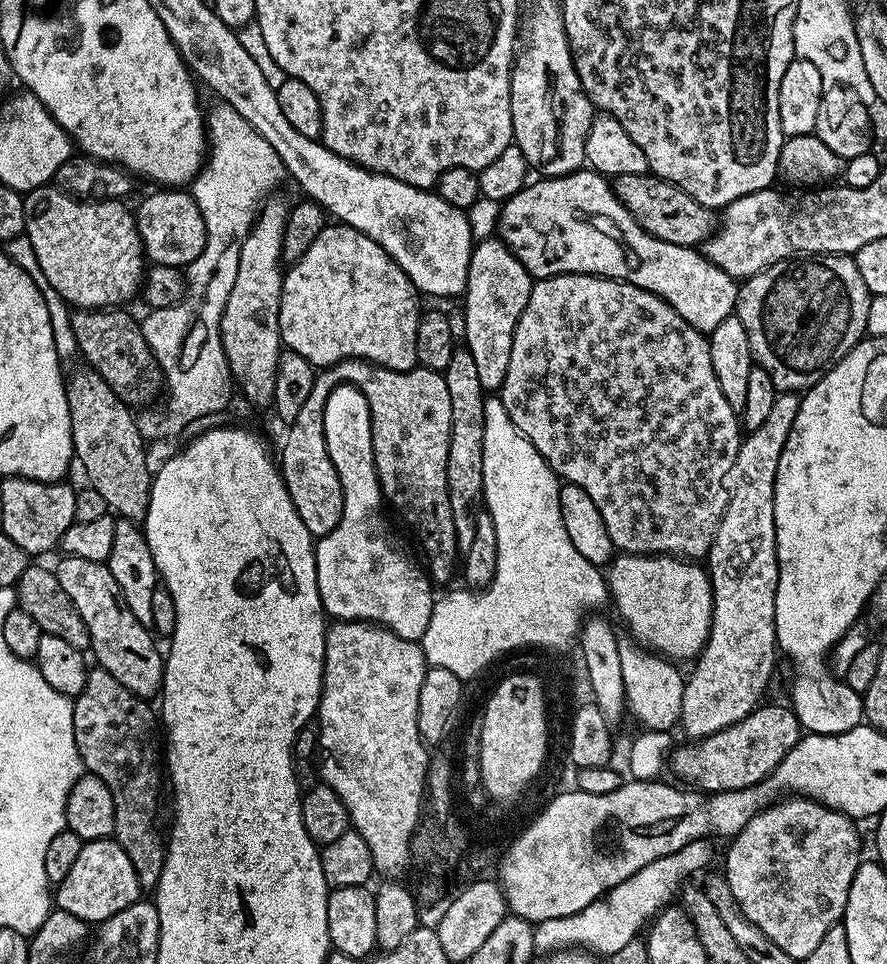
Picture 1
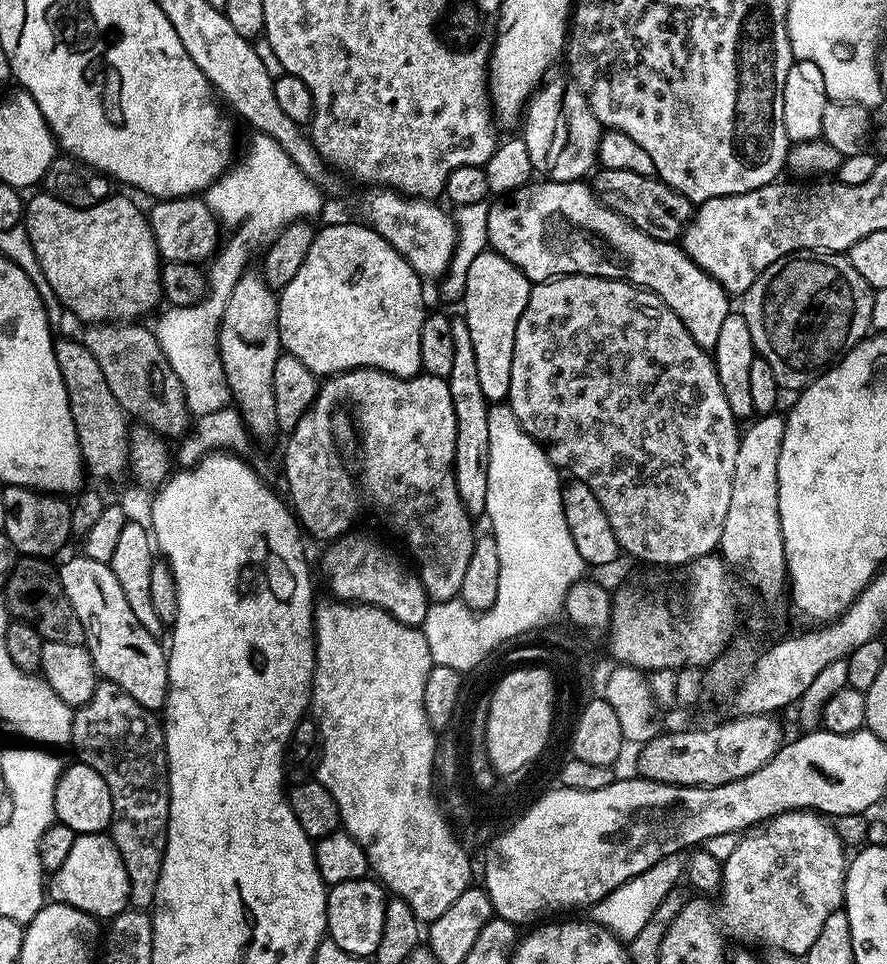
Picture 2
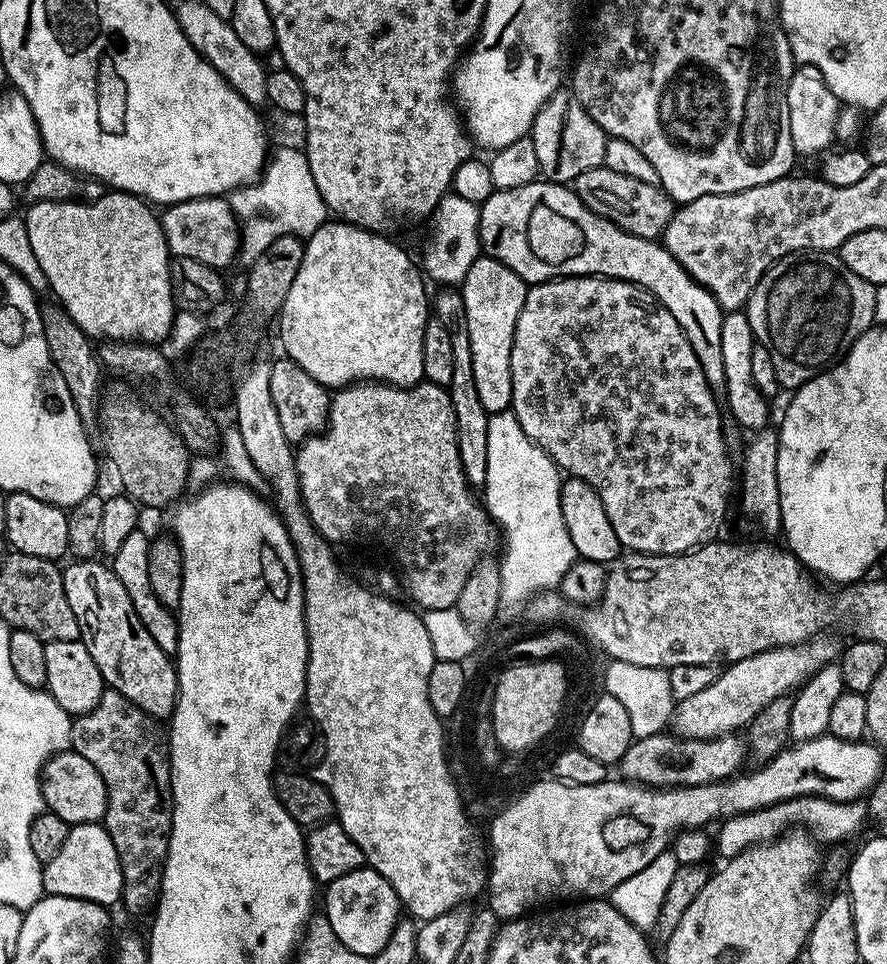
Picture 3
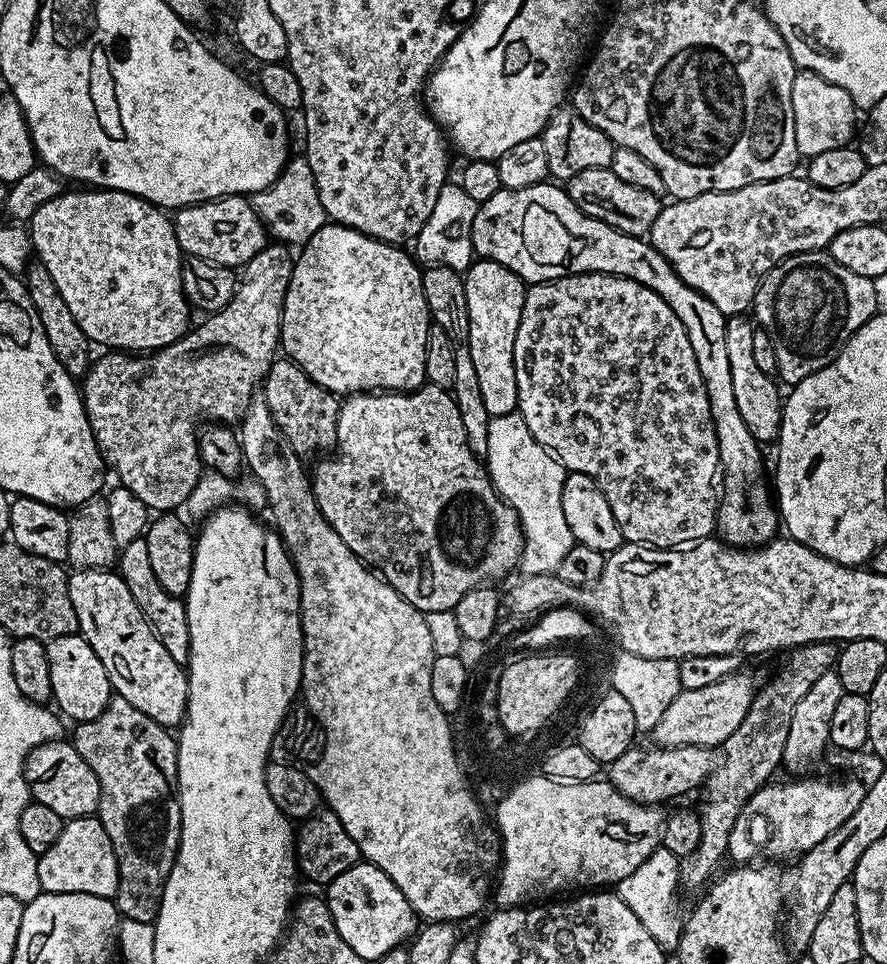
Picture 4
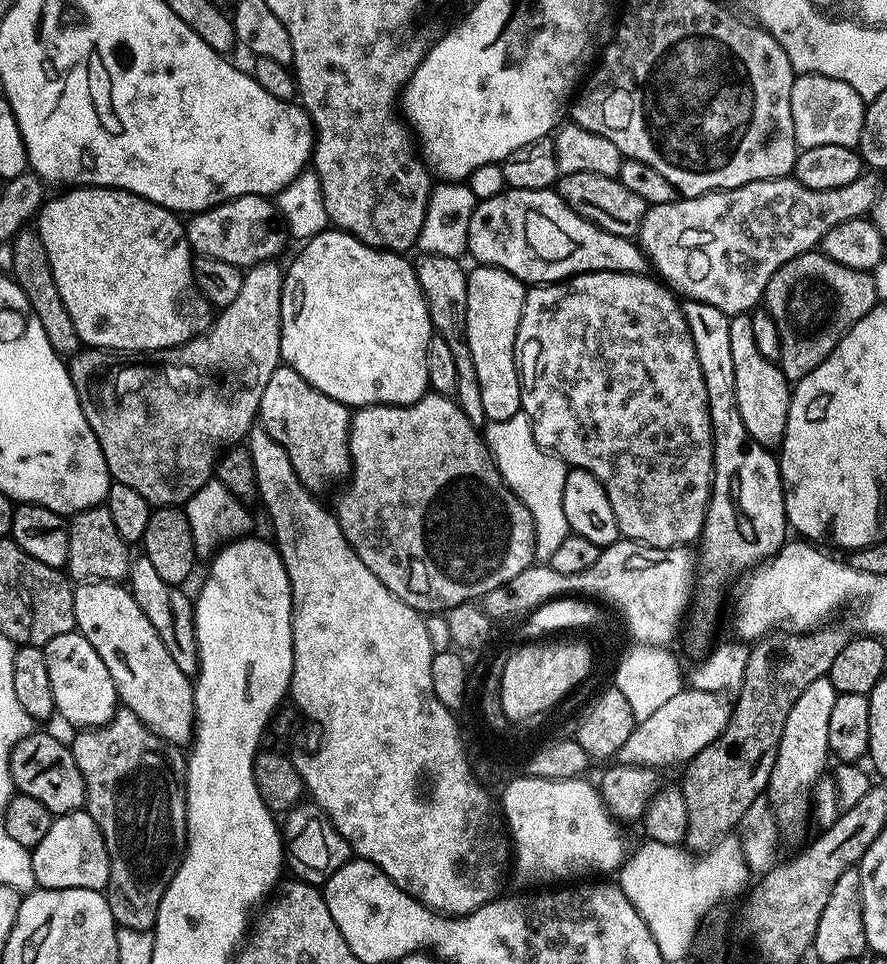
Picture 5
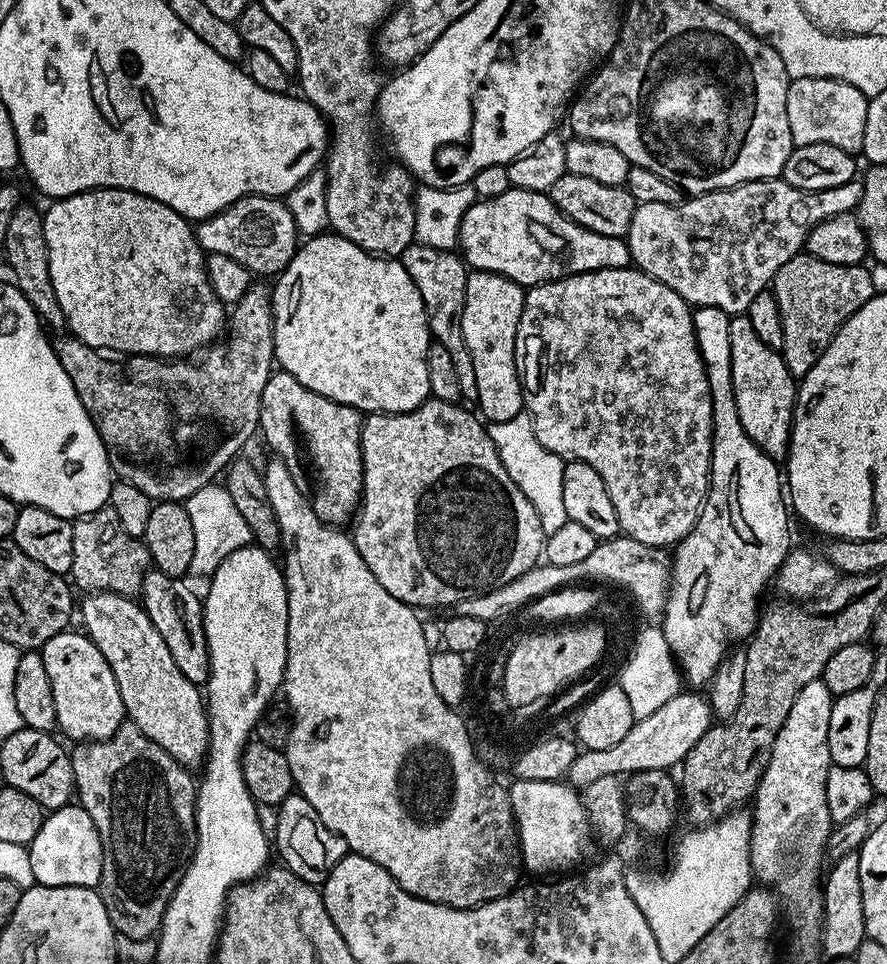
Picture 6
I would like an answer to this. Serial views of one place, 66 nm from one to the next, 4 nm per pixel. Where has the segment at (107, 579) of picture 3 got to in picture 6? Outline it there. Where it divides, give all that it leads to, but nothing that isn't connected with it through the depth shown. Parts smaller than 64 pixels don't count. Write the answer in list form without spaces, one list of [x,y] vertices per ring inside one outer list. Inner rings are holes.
[[[94,592],[85,597],[78,604],[79,619],[84,619],[83,631],[102,650],[102,658],[110,662],[127,719],[180,764],[203,765],[208,755],[205,697],[198,685],[178,670],[166,642],[162,642],[162,634],[154,630],[154,622],[133,597],[113,592]]]

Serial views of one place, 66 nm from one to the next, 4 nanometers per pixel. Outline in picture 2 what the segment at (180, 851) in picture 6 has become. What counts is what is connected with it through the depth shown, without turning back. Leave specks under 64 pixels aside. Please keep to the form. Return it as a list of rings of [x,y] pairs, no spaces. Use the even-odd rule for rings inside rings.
[[[101,679],[97,683],[94,694],[90,694],[90,702],[72,713],[71,747],[76,747],[79,763],[89,764],[102,778],[106,778],[106,786],[110,786],[112,799],[112,827],[110,835],[114,846],[118,846],[118,854],[122,854],[122,862],[126,866],[126,874],[130,882],[128,895],[131,907],[136,910],[148,910],[158,890],[158,878],[162,870],[162,858],[166,850],[166,834],[168,833],[168,756],[164,753],[164,729],[162,720],[155,711],[130,698],[122,686]]]

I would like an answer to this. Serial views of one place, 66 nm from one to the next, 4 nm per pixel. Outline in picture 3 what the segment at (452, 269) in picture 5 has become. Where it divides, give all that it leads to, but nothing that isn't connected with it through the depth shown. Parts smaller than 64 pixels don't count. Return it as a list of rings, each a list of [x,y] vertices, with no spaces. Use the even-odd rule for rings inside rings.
[[[444,286],[440,293],[434,296],[434,316],[450,330],[454,338],[454,378],[450,385],[450,395],[454,406],[456,419],[456,437],[458,438],[458,454],[462,458],[462,470],[466,474],[469,484],[482,486],[486,482],[486,458],[488,456],[489,413],[486,406],[482,406],[478,398],[478,389],[474,387],[474,366],[470,354],[470,338],[468,337],[468,323],[466,322],[466,306],[463,291],[452,286]]]

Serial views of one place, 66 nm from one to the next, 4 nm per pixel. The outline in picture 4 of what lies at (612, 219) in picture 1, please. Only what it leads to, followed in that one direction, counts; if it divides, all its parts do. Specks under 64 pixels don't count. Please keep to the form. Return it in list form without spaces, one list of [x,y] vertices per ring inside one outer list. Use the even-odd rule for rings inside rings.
[[[545,182],[526,186],[522,190],[501,188],[498,194],[494,194],[494,198],[486,198],[486,202],[479,205],[476,210],[472,250],[477,257],[506,266],[506,270],[518,274],[528,286],[547,280],[557,280],[563,276],[578,276],[581,272],[601,272],[607,276],[630,278],[661,296],[666,306],[670,306],[670,310],[678,314],[678,322],[686,326],[686,334],[694,350],[694,359],[698,361],[698,371],[702,373],[702,382],[706,386],[706,398],[710,398],[710,418],[714,418],[714,434],[718,434],[718,454],[722,473],[722,487],[718,492],[716,510],[716,532],[719,539],[734,548],[759,548],[777,535],[778,508],[774,503],[769,481],[768,484],[764,481],[764,456],[760,453],[762,444],[754,438],[754,434],[750,434],[750,429],[738,410],[738,402],[734,399],[734,381],[730,375],[730,357],[726,351],[728,317],[722,314],[722,310],[718,310],[718,306],[714,306],[714,302],[710,302],[710,298],[686,286],[686,282],[678,278],[670,262],[666,262],[666,258],[658,254],[654,245],[639,236],[622,234],[614,230],[614,226],[606,226],[606,222],[590,218],[590,214],[582,214],[582,210],[574,206],[567,191],[559,183]]]

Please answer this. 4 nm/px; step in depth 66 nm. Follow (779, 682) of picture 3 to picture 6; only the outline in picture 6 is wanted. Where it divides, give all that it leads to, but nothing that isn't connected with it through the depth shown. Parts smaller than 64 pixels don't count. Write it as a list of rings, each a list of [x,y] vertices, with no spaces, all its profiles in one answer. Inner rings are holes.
[[[681,690],[674,698],[670,698],[670,702],[666,702],[666,706],[661,706],[654,710],[654,714],[636,721],[630,734],[622,738],[622,742],[609,746],[607,750],[586,748],[577,751],[574,762],[568,767],[567,783],[577,790],[583,790],[598,778],[620,778],[625,774],[659,768],[675,769],[684,761],[686,754],[694,750],[694,742],[698,742],[698,738],[702,738],[702,734],[706,734],[706,730],[713,727],[713,724],[714,713],[707,699],[695,691]]]

